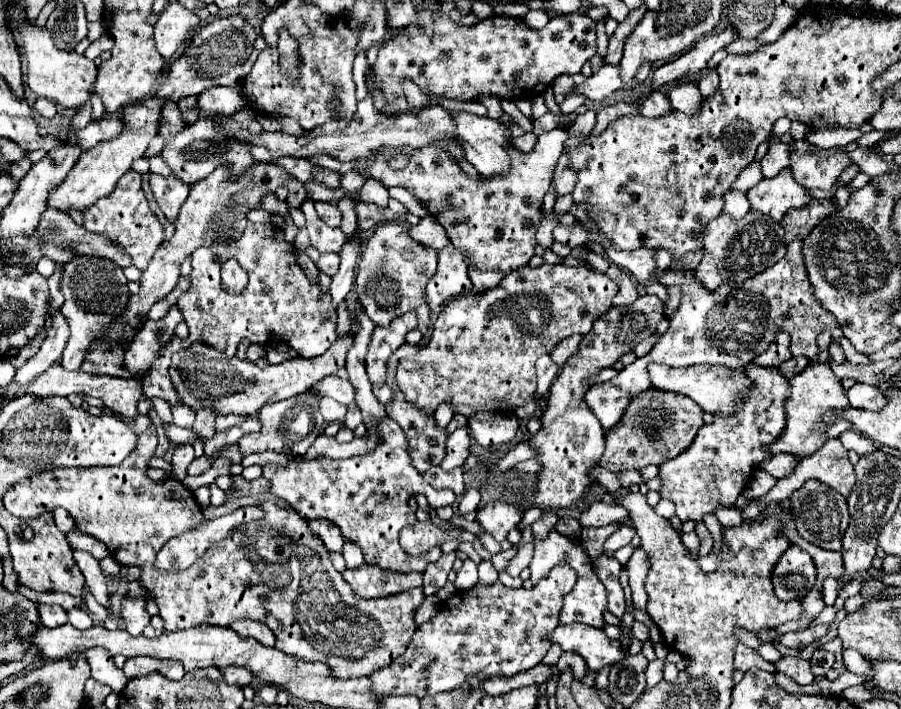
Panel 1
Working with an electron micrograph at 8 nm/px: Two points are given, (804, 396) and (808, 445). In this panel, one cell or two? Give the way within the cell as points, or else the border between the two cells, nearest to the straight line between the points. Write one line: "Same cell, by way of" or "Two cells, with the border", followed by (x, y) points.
Same cell, by way of (809, 421)

